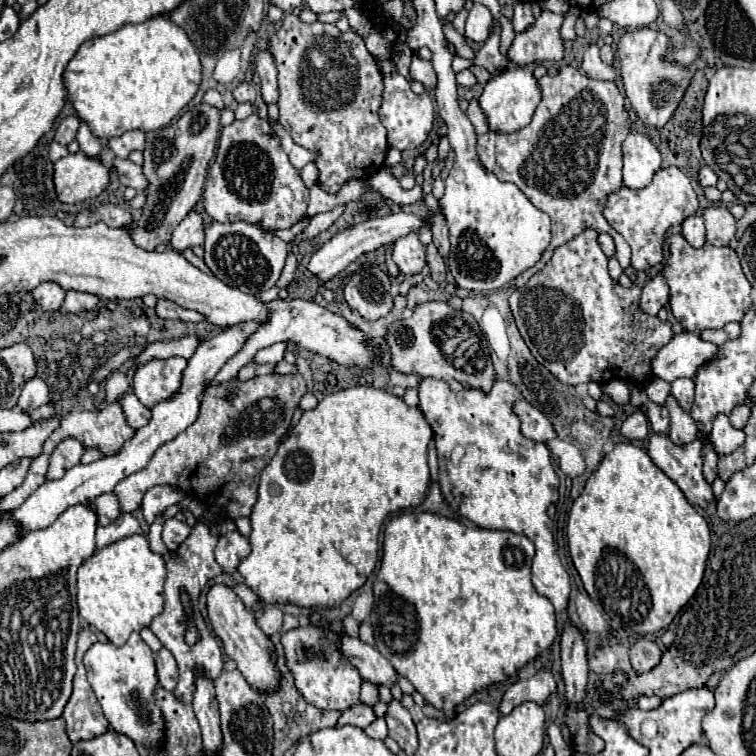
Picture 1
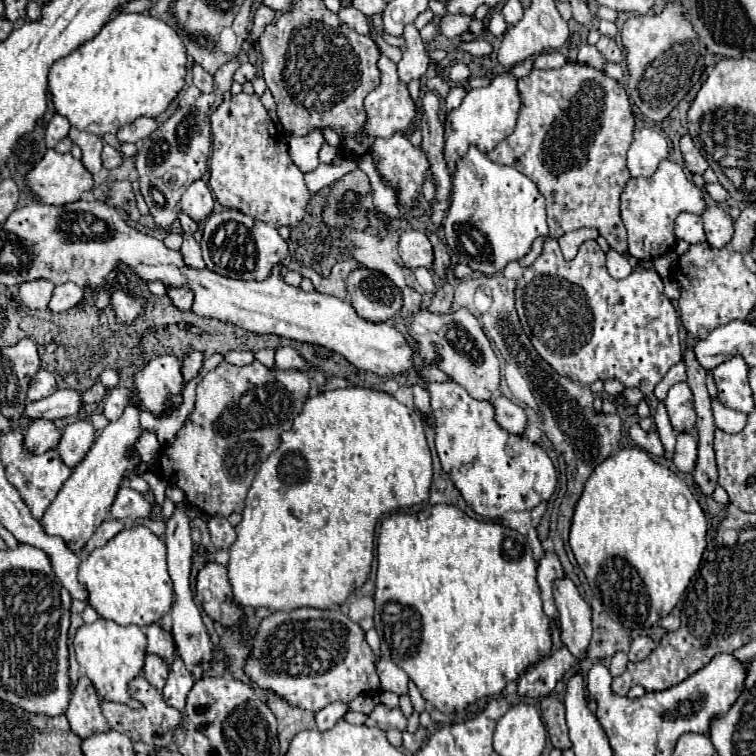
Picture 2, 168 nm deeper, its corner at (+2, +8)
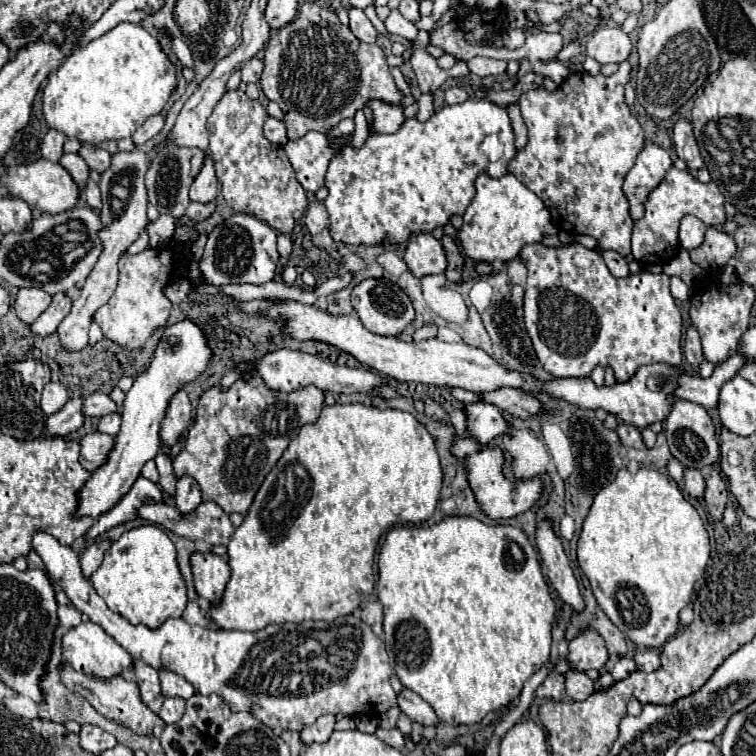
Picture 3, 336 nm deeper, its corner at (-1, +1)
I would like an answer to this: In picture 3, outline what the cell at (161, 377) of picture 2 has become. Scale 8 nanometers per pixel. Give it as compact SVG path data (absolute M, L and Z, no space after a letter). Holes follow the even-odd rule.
M179 389L171 401L169 401L169 407L167 407L167 413L161 421L161 439L167 443L167 445L175 445L177 439L185 433L185 429L189 427L191 423L191 401L187 397L187 393L183 389Z

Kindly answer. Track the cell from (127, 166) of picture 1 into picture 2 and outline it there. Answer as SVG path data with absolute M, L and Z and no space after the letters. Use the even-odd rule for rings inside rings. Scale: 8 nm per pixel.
M104 144L104 150L102 150L102 166L106 170L112 170L112 168L118 168L122 164L122 154L116 152L110 144Z

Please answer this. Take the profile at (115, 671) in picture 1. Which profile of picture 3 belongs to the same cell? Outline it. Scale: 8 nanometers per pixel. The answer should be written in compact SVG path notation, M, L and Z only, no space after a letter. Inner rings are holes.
M91 621L73 627L63 637L63 657L75 671L91 675L101 681L113 679L121 675L121 671L125 669L133 669L133 657L117 641L113 641L113 637L109 637L97 623L91 623Z

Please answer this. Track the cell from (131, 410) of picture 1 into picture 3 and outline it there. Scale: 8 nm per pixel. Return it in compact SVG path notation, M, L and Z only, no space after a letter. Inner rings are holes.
M109 413L105 417L101 417L99 421L99 431L107 433L107 435L115 435L117 429L121 425L121 413Z

